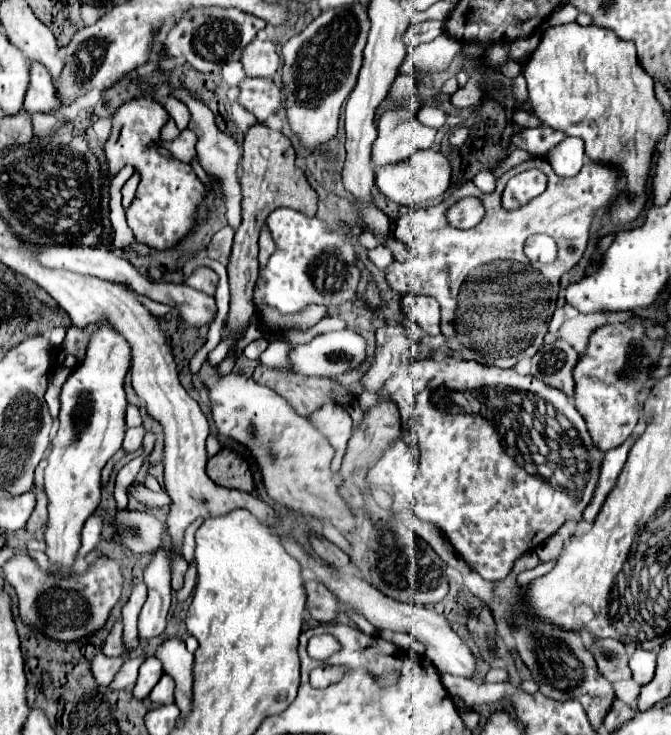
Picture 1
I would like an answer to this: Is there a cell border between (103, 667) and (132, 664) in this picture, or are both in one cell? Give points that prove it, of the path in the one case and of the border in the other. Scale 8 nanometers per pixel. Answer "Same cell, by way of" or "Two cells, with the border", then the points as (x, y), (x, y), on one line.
Two cells, with the border (105, 688), (108, 684), (110, 684), (110, 682), (112, 682), (114, 676), (117, 674), (117, 671), (122, 667), (122, 664), (124, 664), (125, 659)

